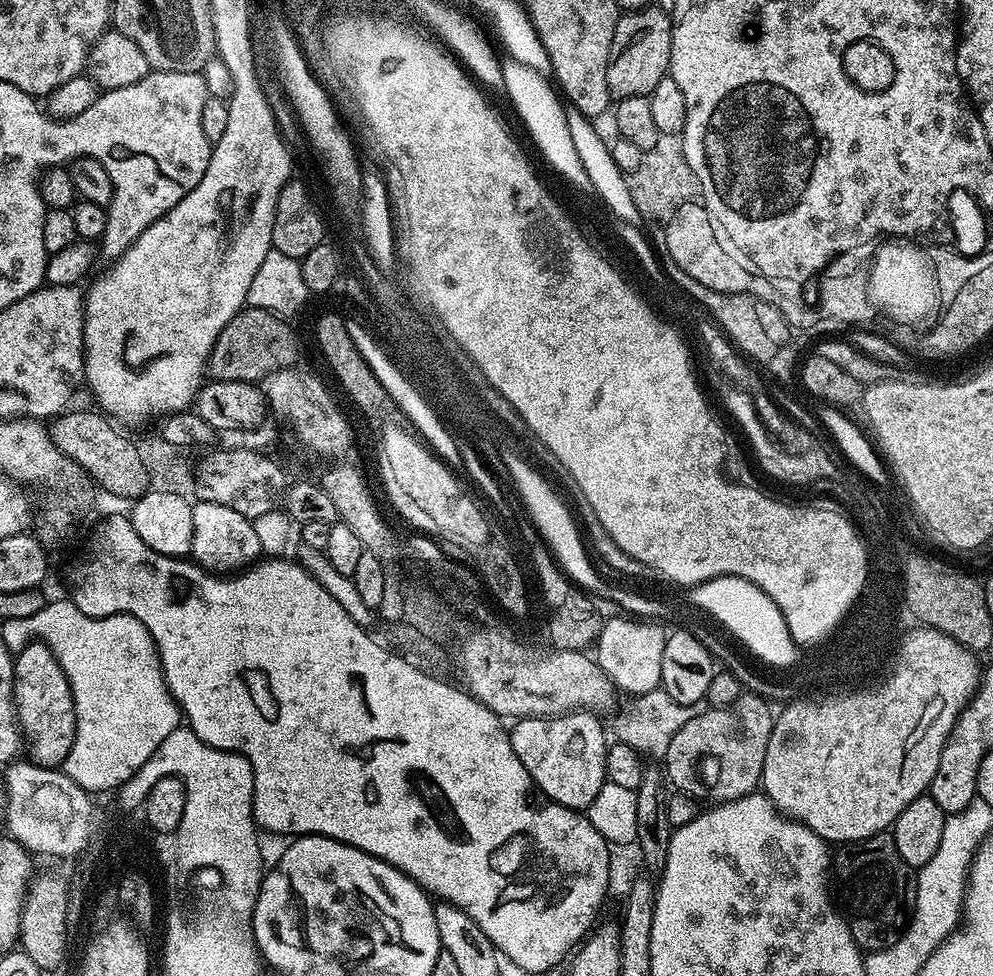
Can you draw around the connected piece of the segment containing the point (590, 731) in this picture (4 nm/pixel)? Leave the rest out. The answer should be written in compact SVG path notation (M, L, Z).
M571 710L559 716L526 716L517 719L513 723L516 725L510 728L518 762L526 766L533 785L561 808L587 810L606 783L606 728L602 720L590 713L588 710Z

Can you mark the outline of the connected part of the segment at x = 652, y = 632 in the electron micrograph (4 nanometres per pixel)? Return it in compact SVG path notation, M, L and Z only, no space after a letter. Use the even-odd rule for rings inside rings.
M636 618L624 619L628 620L603 621L599 637L594 644L594 656L600 669L610 678L612 684L617 684L620 688L628 688L635 697L642 695L640 688L648 684L648 680L644 680L644 676L648 676L648 668L652 668L652 680L660 680L666 632L656 632L660 625L656 622L641 622ZM648 656L652 656L652 660L648 660Z

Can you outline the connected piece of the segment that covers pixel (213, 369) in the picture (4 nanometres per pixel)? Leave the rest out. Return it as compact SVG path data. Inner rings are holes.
M245 306L218 334L214 346L208 354L206 372L213 380L226 382L259 382L264 376L280 368L291 368L300 356L300 344L287 324L287 319L281 318L266 309Z

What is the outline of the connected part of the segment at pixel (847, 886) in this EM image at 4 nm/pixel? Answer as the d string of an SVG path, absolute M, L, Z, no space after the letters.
M878 832L865 840L851 841L839 849L840 853L830 860L830 876L840 883L840 896L844 899L843 911L846 913L848 929L854 942L860 947L861 953L886 950L898 942L904 929L912 917L913 904L916 896L914 869L898 854L898 846L894 838L887 832Z

